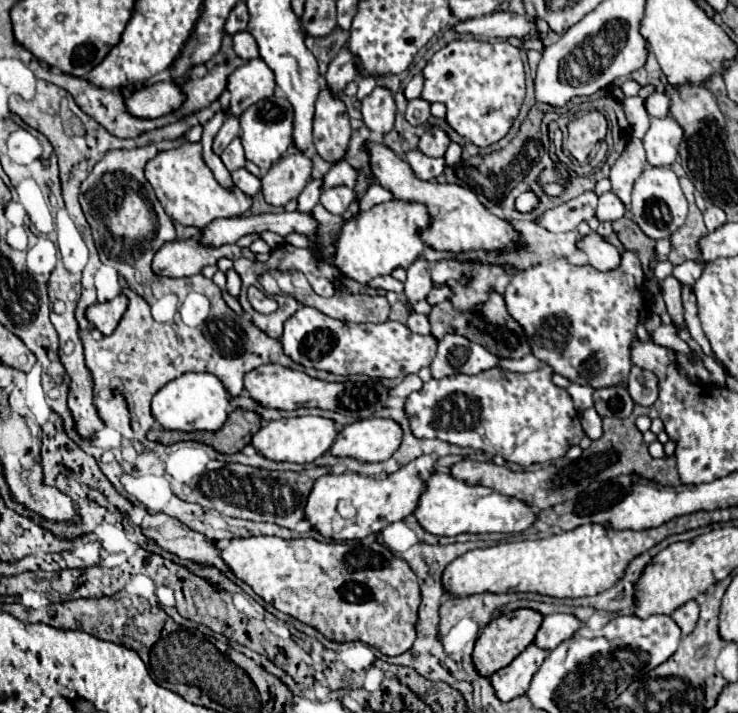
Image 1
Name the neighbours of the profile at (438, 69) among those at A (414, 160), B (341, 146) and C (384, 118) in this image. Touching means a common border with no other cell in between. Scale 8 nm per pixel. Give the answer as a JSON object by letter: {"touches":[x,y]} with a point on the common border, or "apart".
{"A":"apart","B":"apart","C":"apart"}

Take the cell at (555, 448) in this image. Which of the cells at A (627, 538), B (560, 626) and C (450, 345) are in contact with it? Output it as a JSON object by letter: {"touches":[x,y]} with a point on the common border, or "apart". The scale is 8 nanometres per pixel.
{"A":"apart","B":"apart","C":{"touches":[464,373]}}

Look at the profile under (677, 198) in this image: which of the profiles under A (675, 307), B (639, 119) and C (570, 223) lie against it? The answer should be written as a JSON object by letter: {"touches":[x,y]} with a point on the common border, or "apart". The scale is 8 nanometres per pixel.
{"A":"apart","B":"apart","C":"apart"}

